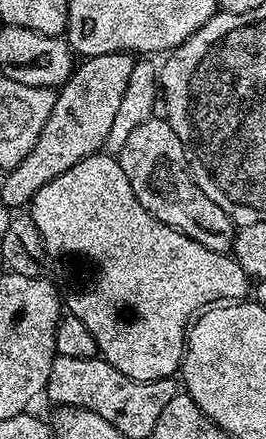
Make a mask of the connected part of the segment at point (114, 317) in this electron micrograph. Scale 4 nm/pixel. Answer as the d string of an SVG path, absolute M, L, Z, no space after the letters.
M103 151L94 153L91 157L81 159L81 163L69 167L69 171L57 175L57 179L45 183L45 187L41 187L41 191L37 191L37 195L30 203L29 216L33 219L43 240L50 272L55 272L54 280L61 290L62 304L70 316L81 319L81 323L85 323L85 327L89 327L99 348L98 356L102 357L104 361L108 361L113 367L117 367L117 371L121 371L121 375L129 375L129 379L134 381L156 381L166 377L175 377L180 372L183 363L187 331L193 318L200 310L212 303L231 303L236 299L246 298L249 293L249 285L247 289L249 278L246 271L236 263L234 256L209 251L209 247L201 247L201 243L189 239L181 231L161 223L153 214L145 211L145 207L141 207L137 195L133 195L133 187L129 187L129 179L125 179L125 171L121 171L118 160L114 156L106 157L106 155L111 156Z

